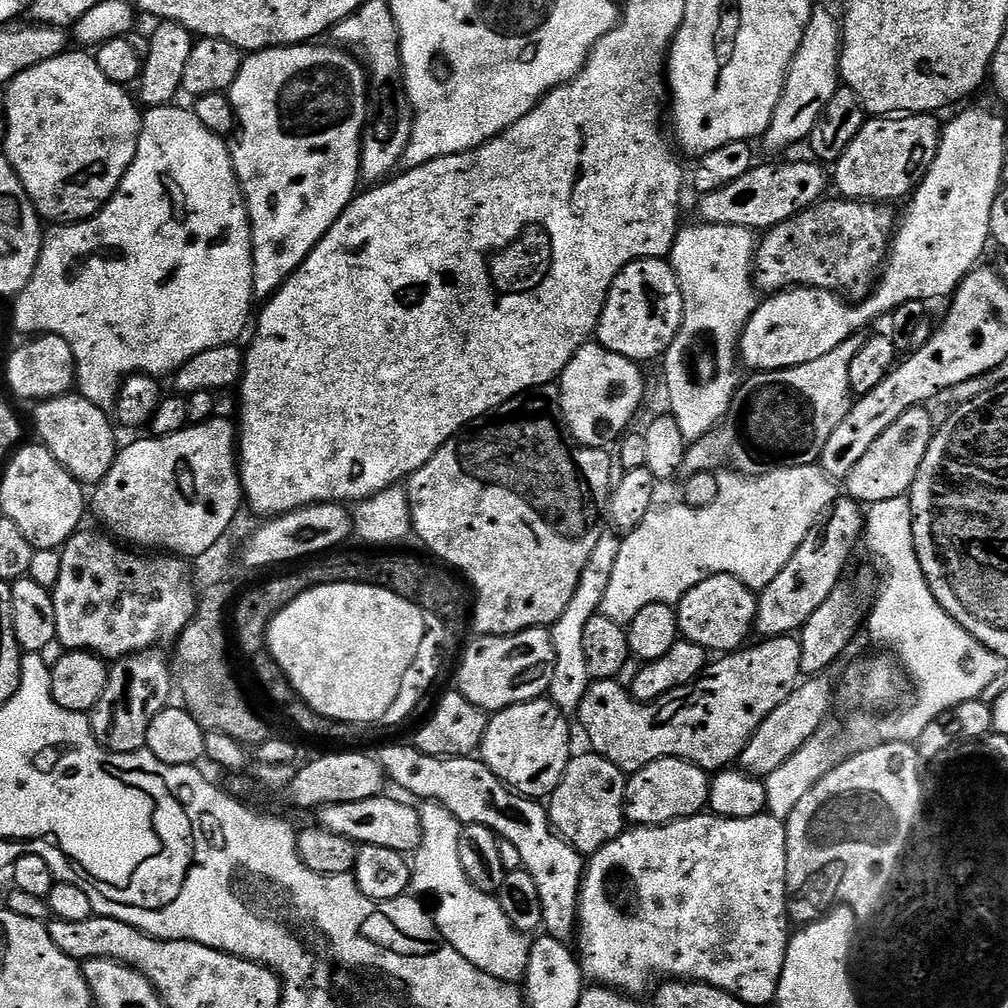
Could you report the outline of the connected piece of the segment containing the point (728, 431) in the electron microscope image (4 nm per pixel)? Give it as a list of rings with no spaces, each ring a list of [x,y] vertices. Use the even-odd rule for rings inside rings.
[[[857,334],[814,362],[777,372],[756,372],[749,380],[747,377],[732,395],[732,404],[715,431],[687,445],[683,471],[707,472],[727,465],[744,476],[761,476],[776,468],[817,463],[822,446],[852,409],[850,362],[864,342],[865,337]],[[760,452],[768,460],[760,460]]]

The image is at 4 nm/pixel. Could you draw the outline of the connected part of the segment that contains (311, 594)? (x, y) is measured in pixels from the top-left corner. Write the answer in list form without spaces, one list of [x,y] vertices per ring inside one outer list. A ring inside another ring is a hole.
[[[323,584],[317,588],[312,588],[309,592],[302,593],[290,606],[283,608],[272,620],[268,628],[268,638],[266,641],[267,651],[272,651],[271,659],[275,667],[284,671],[284,677],[292,684],[292,689],[296,691],[297,696],[308,705],[312,711],[323,716],[325,720],[335,720],[341,724],[371,724],[379,725],[386,714],[392,714],[394,706],[397,705],[397,699],[401,694],[401,685],[407,679],[409,668],[420,665],[422,650],[431,643],[433,630],[431,625],[425,622],[425,611],[419,608],[414,602],[402,598],[385,588],[375,588],[365,584]]]

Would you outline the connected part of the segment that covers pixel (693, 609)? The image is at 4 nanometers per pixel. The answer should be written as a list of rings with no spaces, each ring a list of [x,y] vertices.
[[[711,576],[694,590],[690,590],[680,599],[676,608],[676,617],[680,623],[680,636],[694,642],[698,646],[708,649],[712,654],[731,654],[749,643],[748,635],[753,635],[756,627],[756,602],[758,596],[753,589],[746,587],[742,581],[733,576]]]

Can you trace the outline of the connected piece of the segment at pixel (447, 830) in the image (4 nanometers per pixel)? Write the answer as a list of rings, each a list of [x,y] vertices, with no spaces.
[[[424,802],[418,808],[422,822],[420,845],[411,857],[412,887],[416,894],[429,892],[436,899],[434,919],[440,937],[470,966],[478,966],[490,978],[498,978],[507,984],[523,981],[527,974],[527,963],[530,960],[531,943],[529,937],[519,932],[510,918],[506,918],[499,899],[491,892],[479,892],[466,878],[462,862],[458,858],[456,837],[462,827],[460,821],[440,804]]]

